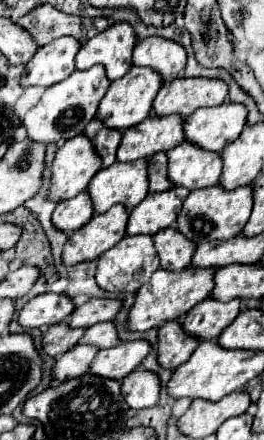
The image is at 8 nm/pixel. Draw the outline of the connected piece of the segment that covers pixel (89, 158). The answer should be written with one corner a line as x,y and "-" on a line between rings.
84,133
64,141
52,165
50,197
62,201
86,191
100,169
102,161
92,153
92,141
88,141

